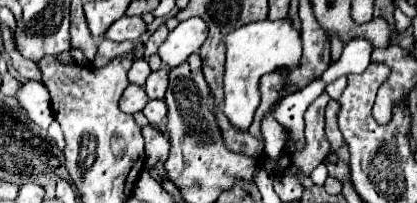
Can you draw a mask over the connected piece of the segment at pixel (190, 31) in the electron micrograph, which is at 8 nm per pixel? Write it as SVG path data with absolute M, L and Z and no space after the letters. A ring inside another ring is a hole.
M189 18L177 24L177 28L167 36L159 48L161 60L173 68L187 60L189 54L197 52L207 38L207 24L201 18Z

